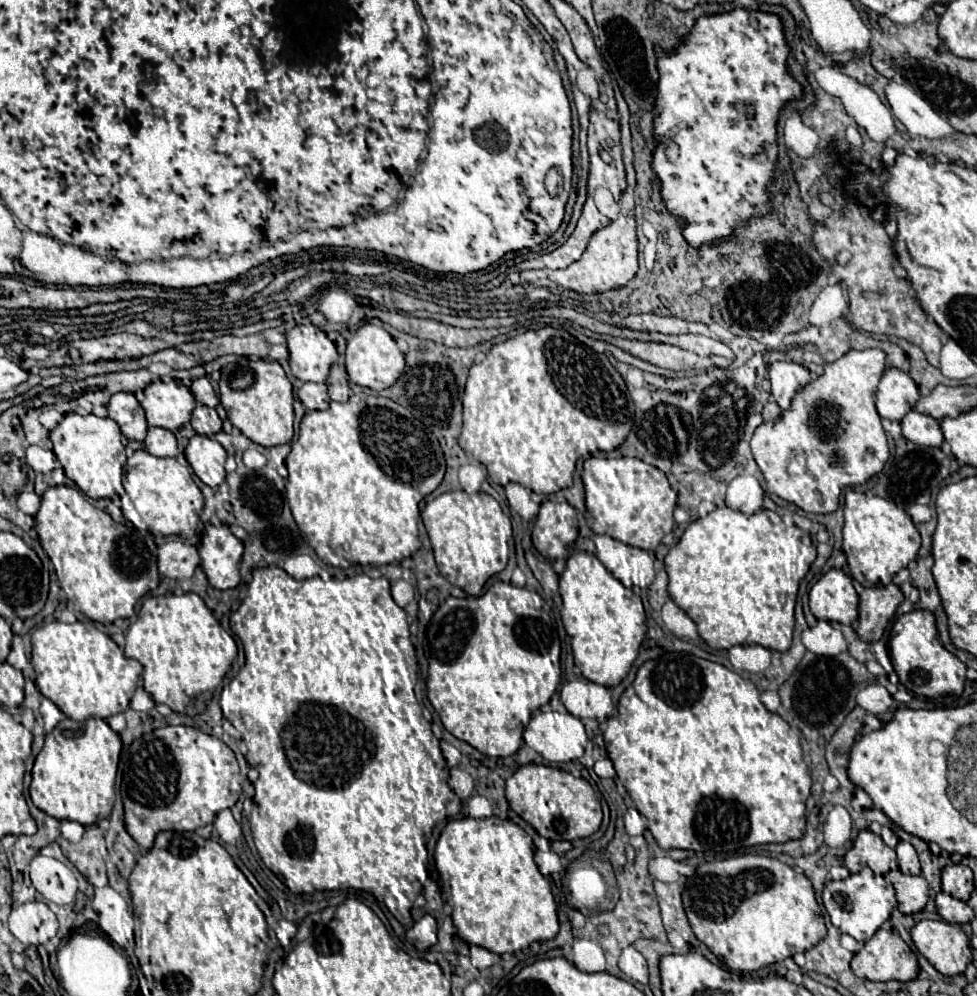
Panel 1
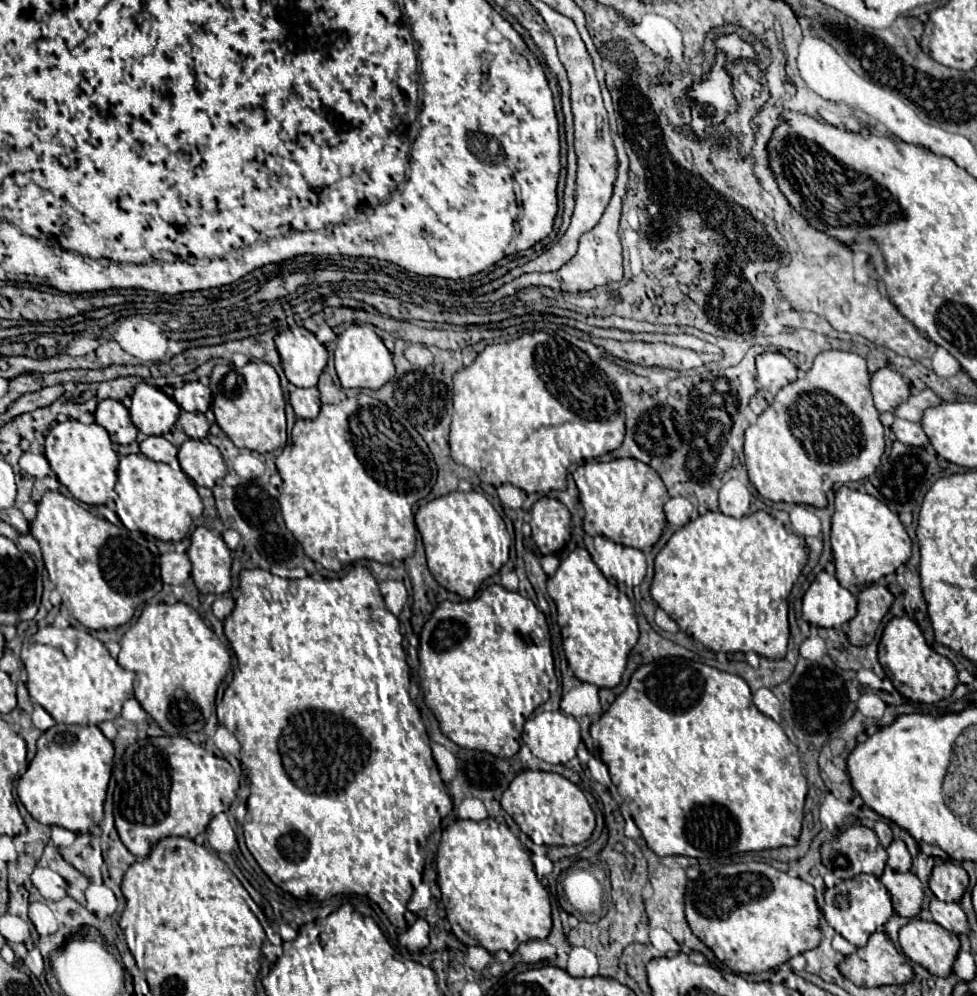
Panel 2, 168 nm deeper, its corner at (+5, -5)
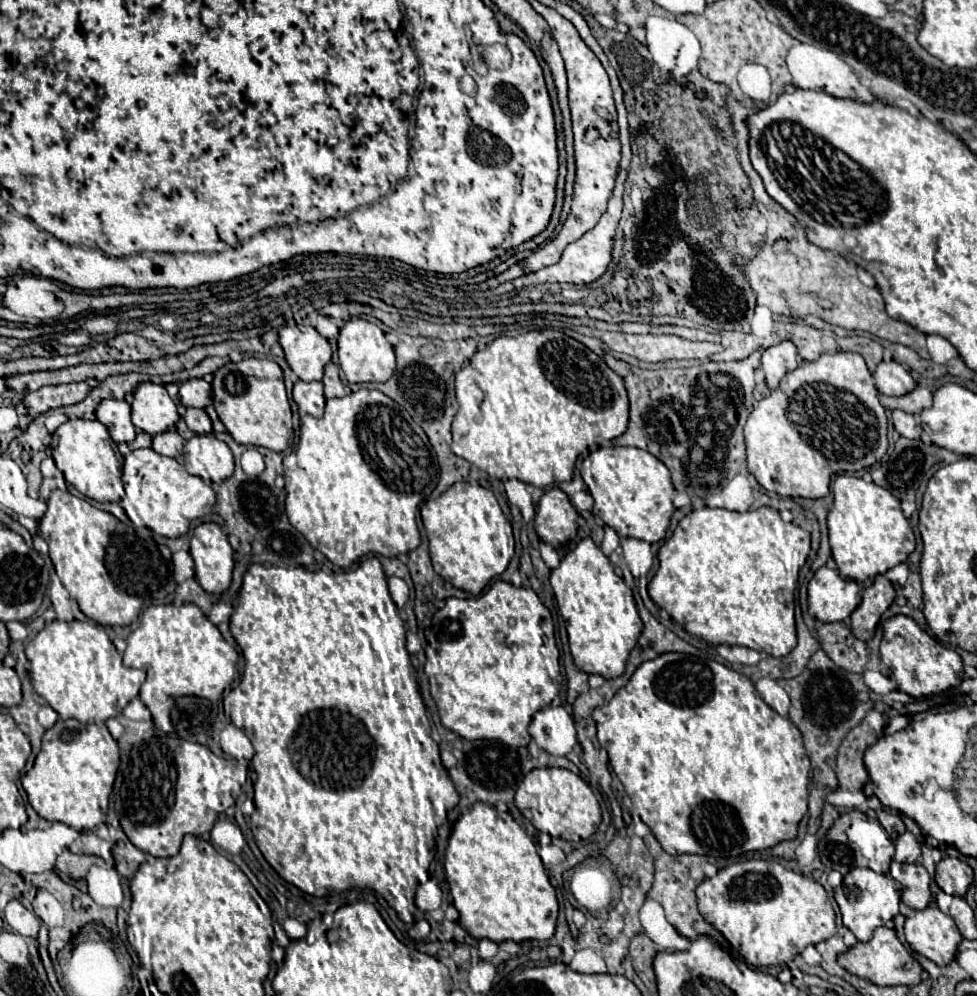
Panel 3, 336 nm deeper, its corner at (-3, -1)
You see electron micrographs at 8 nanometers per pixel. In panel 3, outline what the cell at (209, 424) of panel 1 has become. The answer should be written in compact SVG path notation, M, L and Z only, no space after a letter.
M188 409L184 415L184 421L196 435L212 433L212 421L204 409Z

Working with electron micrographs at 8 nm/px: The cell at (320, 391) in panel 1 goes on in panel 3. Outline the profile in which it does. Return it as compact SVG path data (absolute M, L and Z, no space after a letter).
M298 381L294 385L292 397L298 403L302 413L308 413L312 417L322 417L324 415L324 405L326 405L326 397L324 397L324 385L318 381L306 383L306 381Z

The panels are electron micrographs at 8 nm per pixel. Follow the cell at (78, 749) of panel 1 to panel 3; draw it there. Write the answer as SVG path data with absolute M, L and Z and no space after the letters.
M60 719L44 733L42 751L34 767L22 777L22 787L40 817L66 823L76 831L94 831L106 819L118 763L118 743L106 725L82 725L74 719Z

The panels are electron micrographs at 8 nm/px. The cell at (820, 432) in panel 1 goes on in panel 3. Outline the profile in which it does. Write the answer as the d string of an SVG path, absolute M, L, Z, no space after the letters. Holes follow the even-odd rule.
M826 353L822 355L818 361L812 361L812 363L802 363L796 371L788 373L784 377L784 385L780 381L780 387L776 391L772 391L768 397L764 397L758 407L750 413L748 421L746 421L746 427L744 427L744 437L746 437L746 451L748 451L748 471L756 477L756 481L770 493L778 493L782 497L806 497L806 499L820 499L820 497L826 497L828 491L830 491L830 479L838 473L856 473L856 471L862 471L866 467L872 467L874 463L878 463L886 451L888 451L888 439L886 439L886 429L888 429L888 417L886 417L886 411L884 407L880 405L880 399L878 399L878 391L874 387L874 381L872 381L872 373L868 371L866 367L866 361L860 353ZM784 387L784 389L782 389ZM850 395L856 397L856 401L850 401Z

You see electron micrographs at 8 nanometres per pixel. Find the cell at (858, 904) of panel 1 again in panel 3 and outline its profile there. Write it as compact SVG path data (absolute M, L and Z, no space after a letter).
M852 869L842 887L836 889L836 903L842 913L844 925L856 935L858 941L868 941L876 927L890 923L898 915L900 903L900 887L889 873L874 873L872 869Z

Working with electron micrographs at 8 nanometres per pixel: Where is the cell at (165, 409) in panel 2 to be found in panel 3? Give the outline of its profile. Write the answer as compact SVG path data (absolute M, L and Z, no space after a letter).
M150 381L140 383L132 401L132 423L140 431L158 435L168 431L178 419L178 405L168 395L164 385L156 385Z

